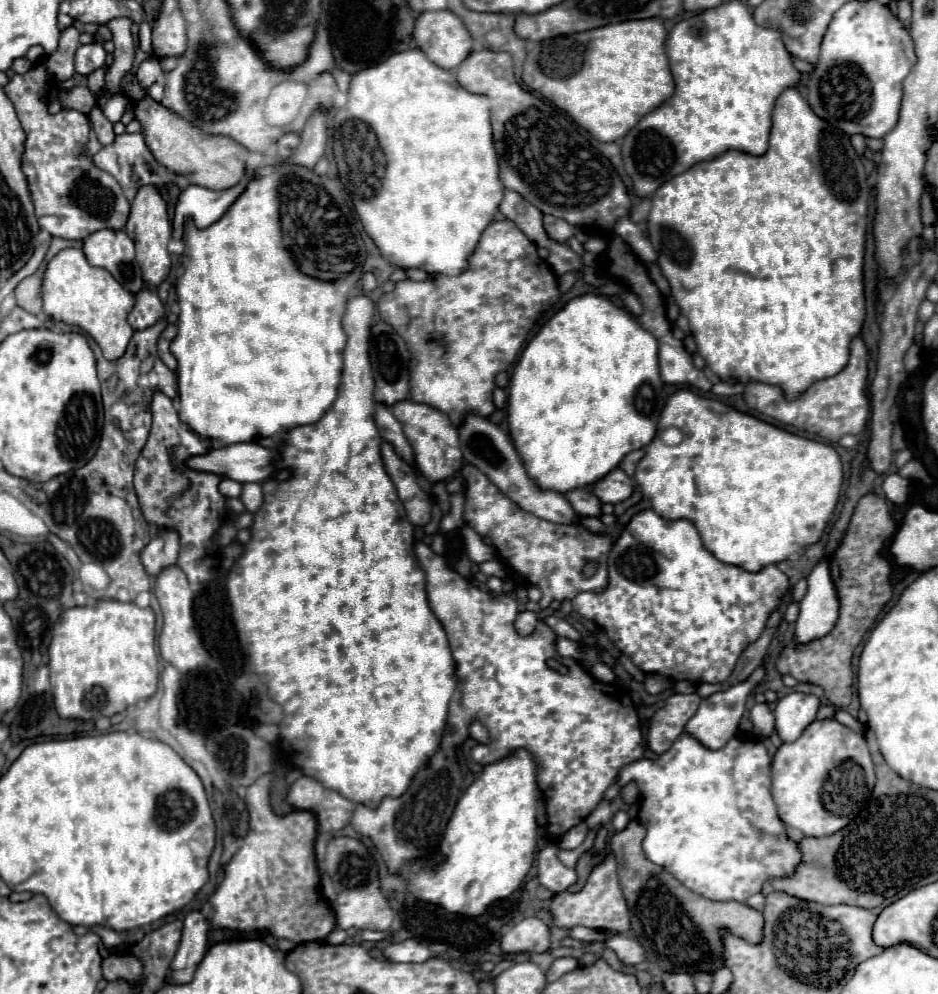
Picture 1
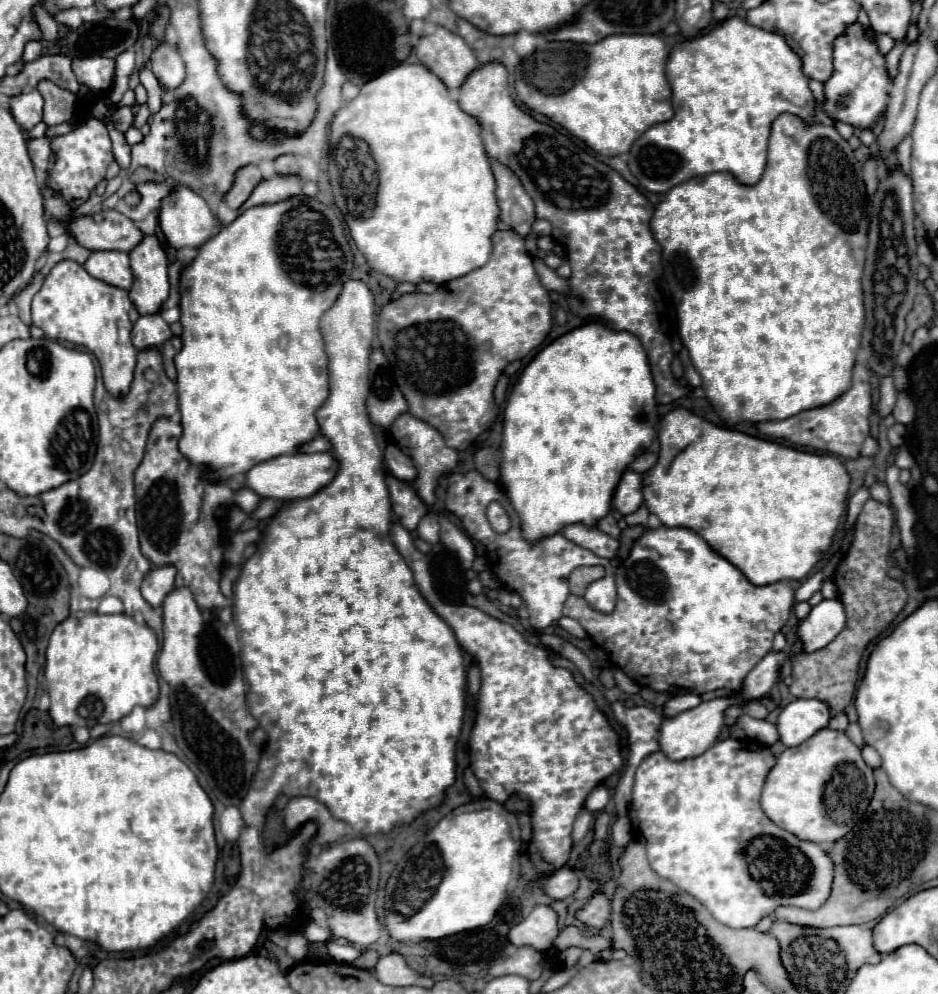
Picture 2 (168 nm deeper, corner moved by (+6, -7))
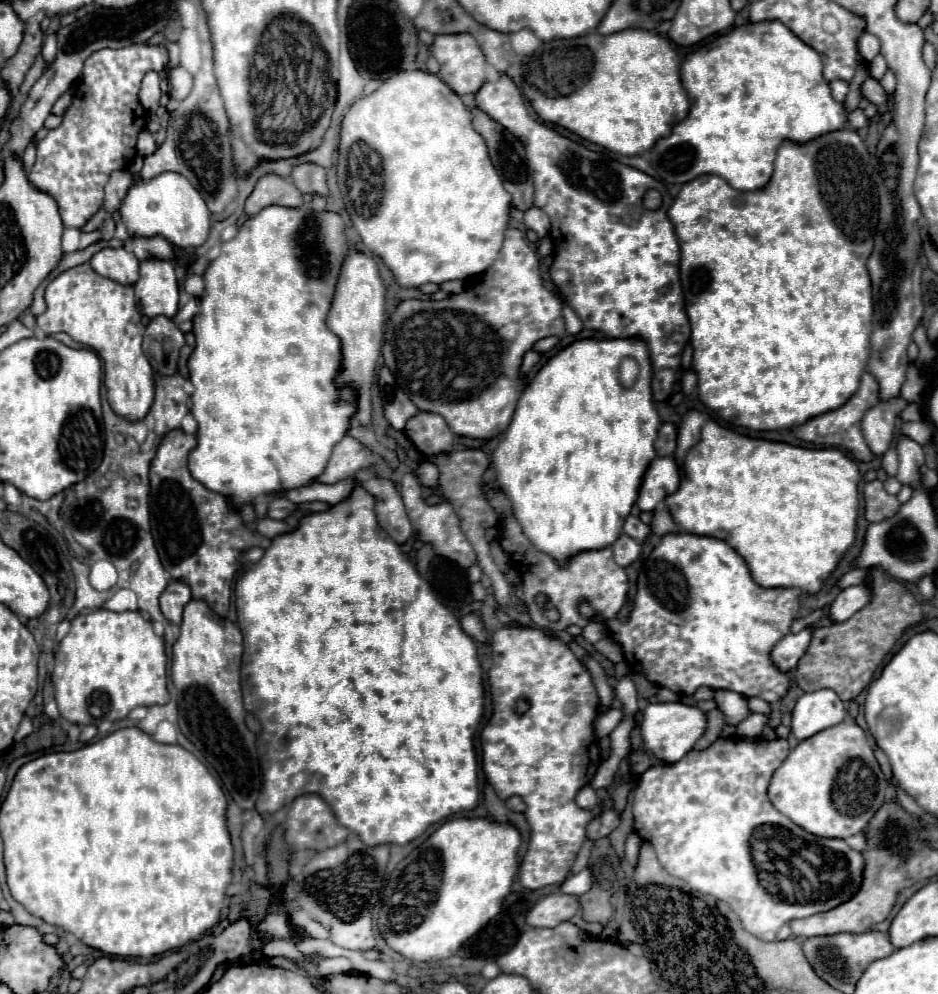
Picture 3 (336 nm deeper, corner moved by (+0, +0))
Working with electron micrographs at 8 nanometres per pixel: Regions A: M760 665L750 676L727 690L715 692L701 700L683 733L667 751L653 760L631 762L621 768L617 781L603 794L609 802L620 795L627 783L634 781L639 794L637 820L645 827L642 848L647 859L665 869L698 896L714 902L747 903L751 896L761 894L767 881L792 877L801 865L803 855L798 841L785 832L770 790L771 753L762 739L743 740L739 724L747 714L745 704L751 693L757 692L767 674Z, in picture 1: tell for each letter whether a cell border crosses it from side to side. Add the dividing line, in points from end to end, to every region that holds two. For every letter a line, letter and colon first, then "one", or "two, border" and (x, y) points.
A: two, border (683, 733), (692, 735), (710, 749), (721, 747), (731, 737), (737, 735)

